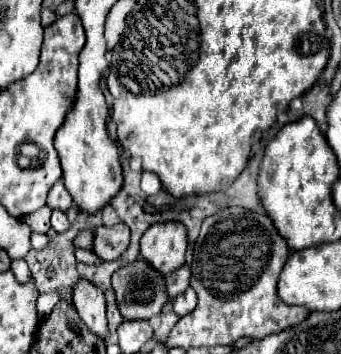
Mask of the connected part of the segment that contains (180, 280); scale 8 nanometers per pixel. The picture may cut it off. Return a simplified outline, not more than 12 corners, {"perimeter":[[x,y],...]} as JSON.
{"perimeter":[[189,268],[167,276],[167,300],[173,302],[189,288]]}

